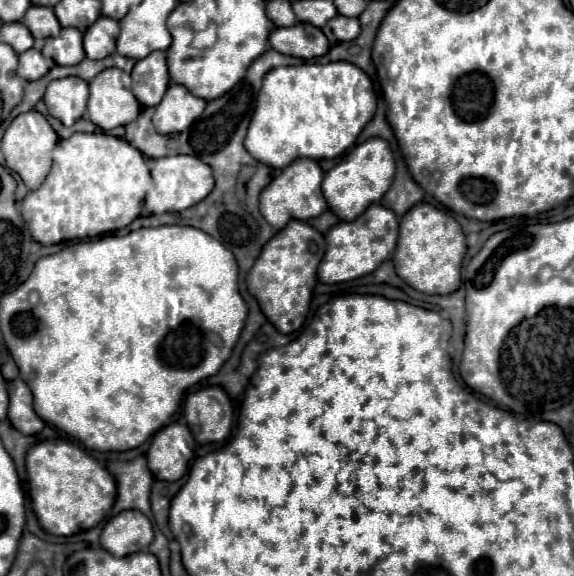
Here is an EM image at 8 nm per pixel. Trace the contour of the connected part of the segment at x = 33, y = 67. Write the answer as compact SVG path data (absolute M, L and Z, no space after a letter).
M29 48L27 52L19 54L19 68L17 74L25 80L39 80L41 76L45 76L51 70L53 62L47 60L39 50Z

